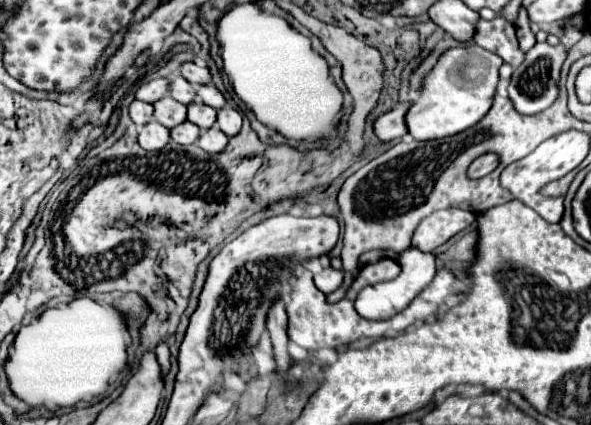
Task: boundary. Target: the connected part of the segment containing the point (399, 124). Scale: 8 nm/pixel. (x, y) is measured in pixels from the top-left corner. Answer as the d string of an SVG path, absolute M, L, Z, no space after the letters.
M405 104L403 108L395 108L387 114L383 114L381 118L377 118L375 122L375 134L383 140L383 142L391 142L395 138L403 138L409 134L407 124L405 124L405 114L409 110L411 104Z

